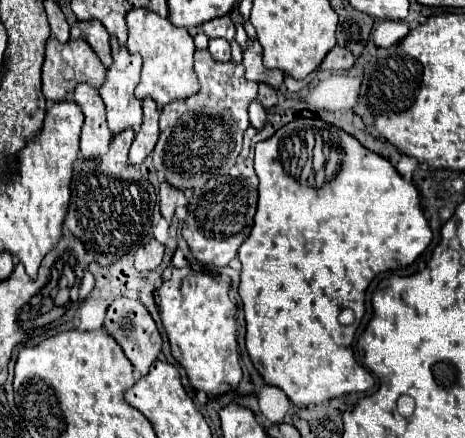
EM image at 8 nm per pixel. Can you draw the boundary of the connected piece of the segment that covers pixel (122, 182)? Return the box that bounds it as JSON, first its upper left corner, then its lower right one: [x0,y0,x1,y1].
[64,128,156,266]

